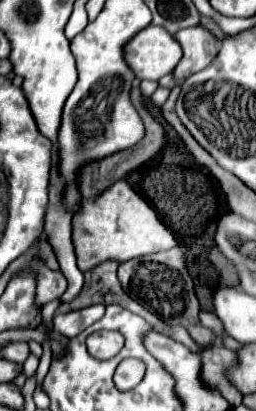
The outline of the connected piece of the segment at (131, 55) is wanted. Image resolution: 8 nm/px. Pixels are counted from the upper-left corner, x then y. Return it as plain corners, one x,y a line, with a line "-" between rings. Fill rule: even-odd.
147,25
125,43
123,59
137,79
157,81
179,63
181,47
163,27

